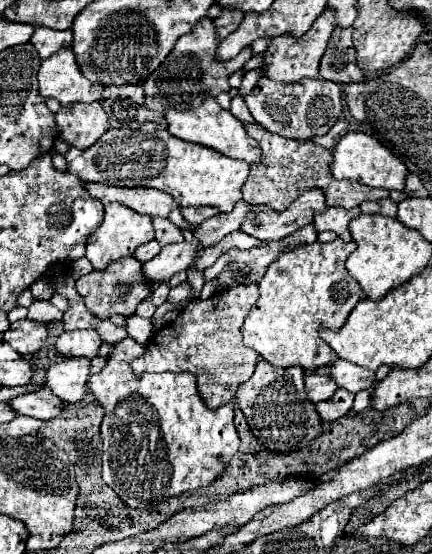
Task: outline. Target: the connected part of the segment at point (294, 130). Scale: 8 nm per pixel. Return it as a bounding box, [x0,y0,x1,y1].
[244,77,342,139]

